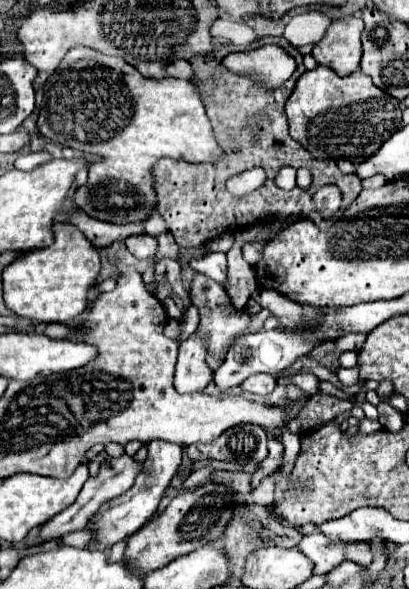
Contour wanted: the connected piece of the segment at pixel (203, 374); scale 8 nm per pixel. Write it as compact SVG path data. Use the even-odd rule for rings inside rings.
M193 333L179 347L177 371L175 371L175 389L179 393L195 393L203 391L209 381L213 381L213 371L205 363L207 339L199 333Z

